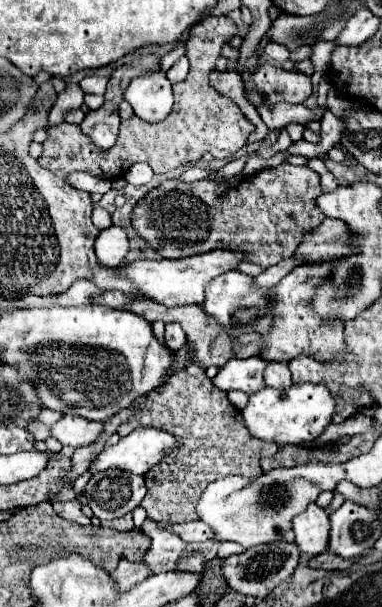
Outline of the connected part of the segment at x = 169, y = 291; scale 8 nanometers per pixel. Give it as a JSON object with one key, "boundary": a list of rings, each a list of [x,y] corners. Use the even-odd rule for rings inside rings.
{"boundary":[[[215,249],[209,253],[185,257],[185,259],[159,259],[159,261],[135,261],[127,263],[125,267],[119,267],[123,275],[127,275],[137,289],[165,305],[165,307],[179,307],[179,305],[201,305],[205,301],[205,287],[207,283],[227,271],[233,271],[239,267],[239,263],[245,259],[243,251],[231,251],[231,249]]]}

